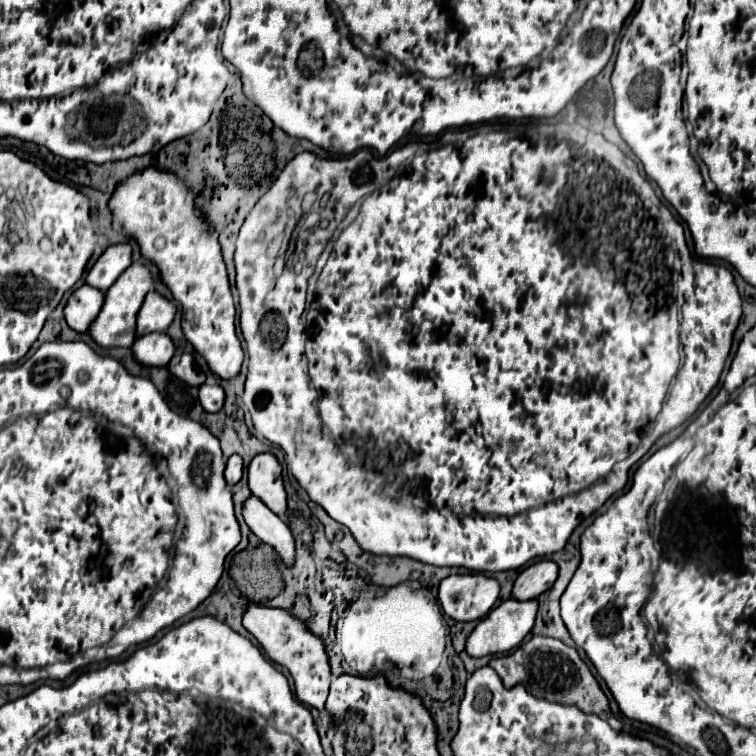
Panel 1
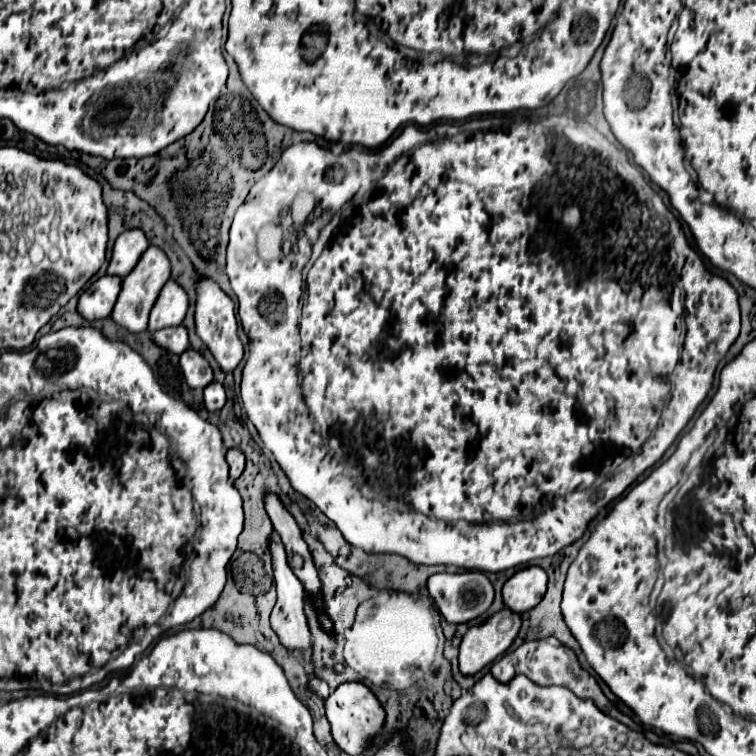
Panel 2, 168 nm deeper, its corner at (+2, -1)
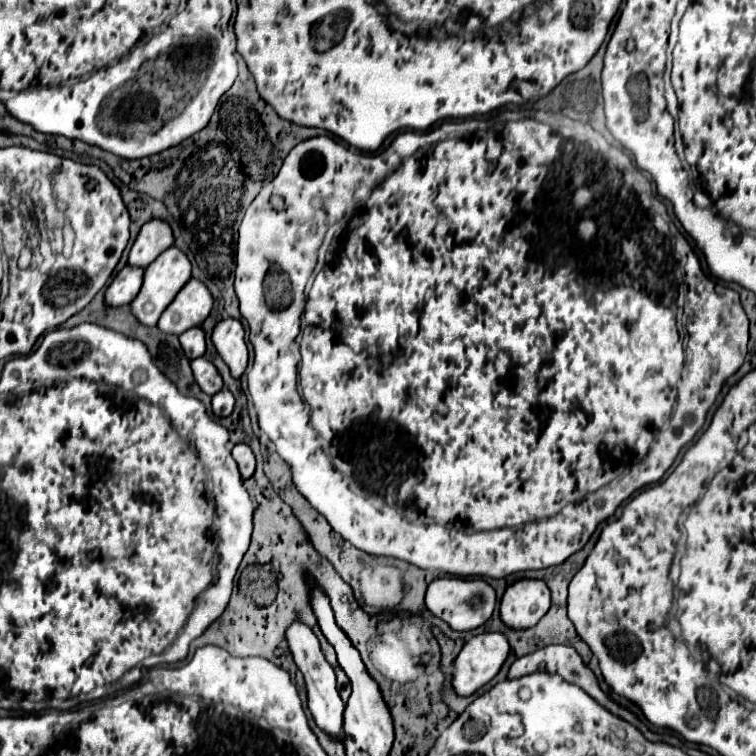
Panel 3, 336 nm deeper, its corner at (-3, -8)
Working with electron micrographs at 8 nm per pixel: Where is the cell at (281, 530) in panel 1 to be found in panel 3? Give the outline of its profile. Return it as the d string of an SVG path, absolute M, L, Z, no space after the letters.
M295 620L295 622L287 628L287 632L285 632L285 640L287 640L287 644L289 644L289 650L291 650L291 654L293 654L295 664L299 666L299 670L301 670L303 676L305 676L307 698L309 698L309 710L311 710L315 722L319 724L319 728L323 728L323 730L329 732L331 736L343 738L341 724L343 724L343 708L345 708L345 702L341 700L341 696L339 696L339 692L337 692L337 686L335 686L335 672L333 672L331 664L325 660L317 636L313 634L313 630L311 630L307 624L303 624L301 620Z

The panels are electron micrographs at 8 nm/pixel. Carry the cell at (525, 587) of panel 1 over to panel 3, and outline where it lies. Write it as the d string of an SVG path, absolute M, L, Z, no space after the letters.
M517 580L513 582L501 600L501 620L513 628L531 628L549 610L549 586L545 580Z

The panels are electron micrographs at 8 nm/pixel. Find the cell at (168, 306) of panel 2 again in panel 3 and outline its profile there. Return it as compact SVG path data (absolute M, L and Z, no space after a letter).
M191 278L161 314L157 328L161 328L165 334L181 334L193 326L199 326L209 316L211 306L213 298L207 286Z

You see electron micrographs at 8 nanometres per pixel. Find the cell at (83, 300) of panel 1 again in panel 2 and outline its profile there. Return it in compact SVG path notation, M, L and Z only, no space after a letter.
M116 275L100 277L80 295L78 311L88 321L108 317L112 313L112 307L118 299L120 289L122 289L122 277L116 277Z

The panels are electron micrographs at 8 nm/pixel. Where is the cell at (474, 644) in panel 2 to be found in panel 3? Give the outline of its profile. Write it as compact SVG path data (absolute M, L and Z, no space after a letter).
M501 632L473 636L455 660L453 688L459 696L471 696L485 686L509 656L509 642Z

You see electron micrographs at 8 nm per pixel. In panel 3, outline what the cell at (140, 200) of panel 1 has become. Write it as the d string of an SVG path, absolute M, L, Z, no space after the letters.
M221 318L211 334L217 354L229 366L233 378L239 378L247 366L247 344L243 334L243 324L235 318Z

